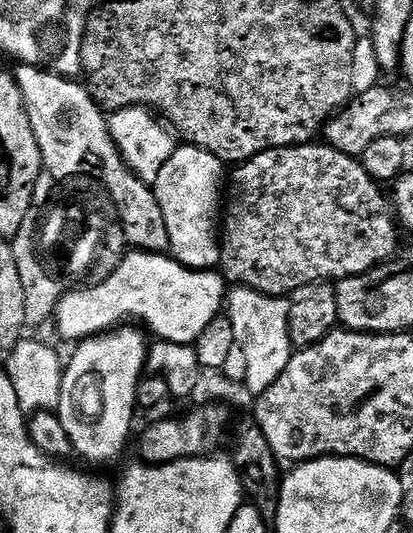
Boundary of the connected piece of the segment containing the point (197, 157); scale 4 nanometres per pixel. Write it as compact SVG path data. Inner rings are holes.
M177 145L174 156L162 164L162 172L158 172L154 191L168 233L167 245L172 245L171 253L179 256L178 261L183 266L191 266L194 270L210 270L220 266L222 246L218 241L217 218L222 206L222 187L225 182L225 163L201 146Z

